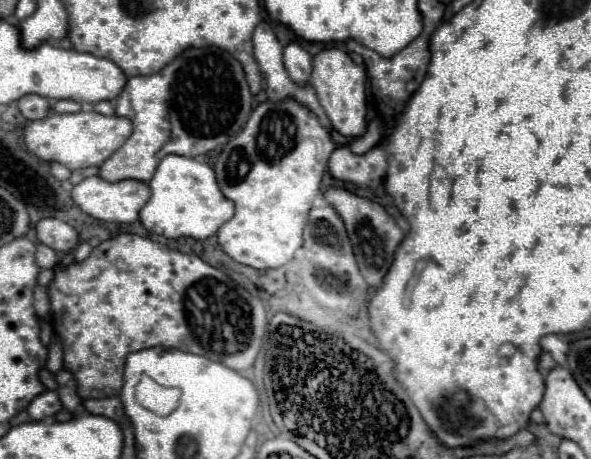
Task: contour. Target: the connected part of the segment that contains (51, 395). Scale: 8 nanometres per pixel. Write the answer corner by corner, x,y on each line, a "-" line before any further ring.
44,391
40,393
28,407
28,413
32,419
44,419
44,417
50,417
50,415
56,415
58,411
62,409
62,403
60,403
60,397
56,391

